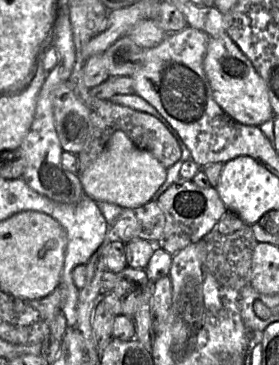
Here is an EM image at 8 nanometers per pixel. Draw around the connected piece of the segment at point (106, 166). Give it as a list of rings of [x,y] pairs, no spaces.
[[[114,132],[98,158],[79,175],[85,194],[94,201],[105,201],[122,208],[140,207],[152,197],[166,179],[167,168],[148,151],[139,149],[122,132]]]

